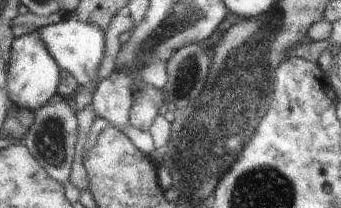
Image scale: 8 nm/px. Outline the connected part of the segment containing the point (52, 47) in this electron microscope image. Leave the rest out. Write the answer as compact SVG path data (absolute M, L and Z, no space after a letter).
M70 16L69 18L65 18L65 21L41 27L36 31L36 35L43 41L47 52L53 57L57 66L61 70L70 72L76 78L78 84L81 84L81 86L85 88L81 94L71 98L72 102L77 103L79 110L91 104L93 80L95 80L97 69L99 68L102 58L105 56L103 32L92 24L78 21L73 18L73 16Z

